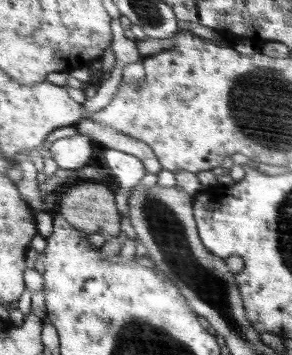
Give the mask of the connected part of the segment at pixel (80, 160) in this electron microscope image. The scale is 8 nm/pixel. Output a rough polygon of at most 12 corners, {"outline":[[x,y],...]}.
{"outline":[[92,138],[56,139],[49,148],[59,168],[78,170],[92,157]]}

